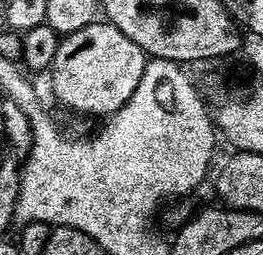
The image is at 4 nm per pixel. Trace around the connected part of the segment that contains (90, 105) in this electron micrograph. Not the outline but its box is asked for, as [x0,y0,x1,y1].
[49,21,147,117]

